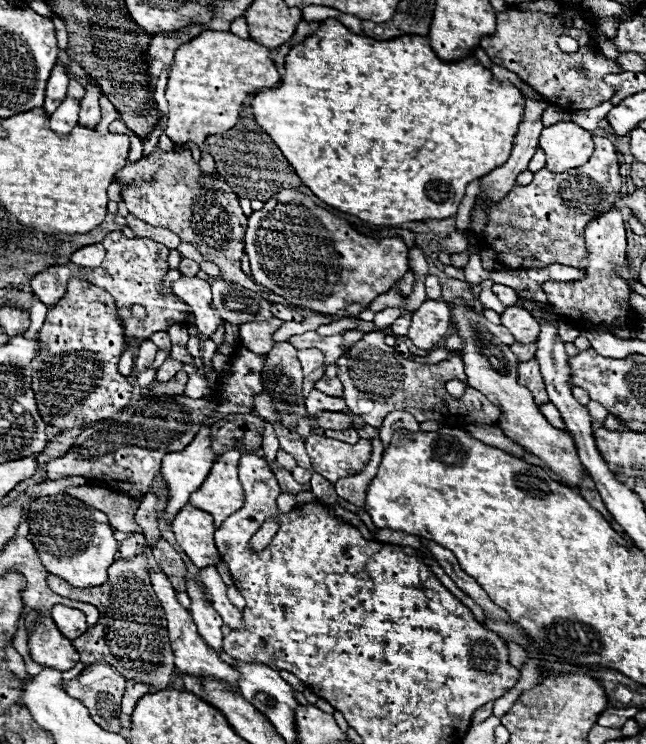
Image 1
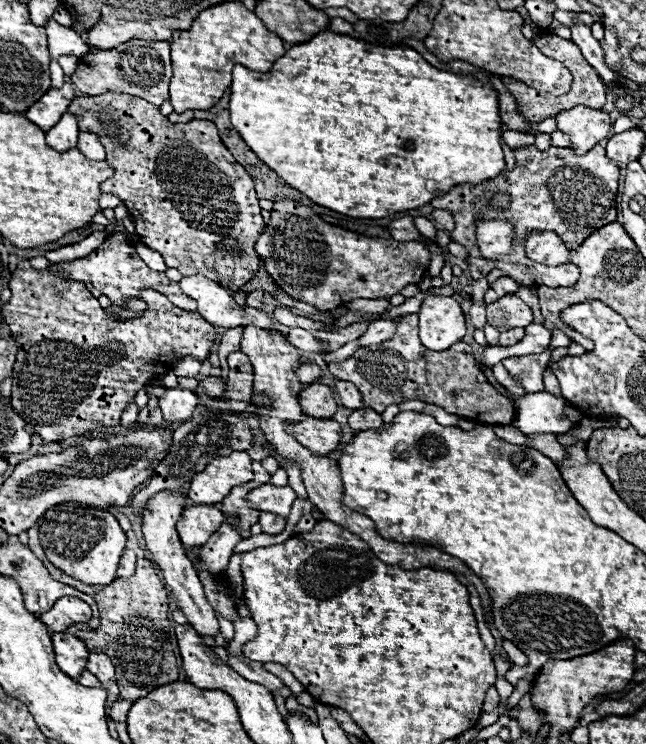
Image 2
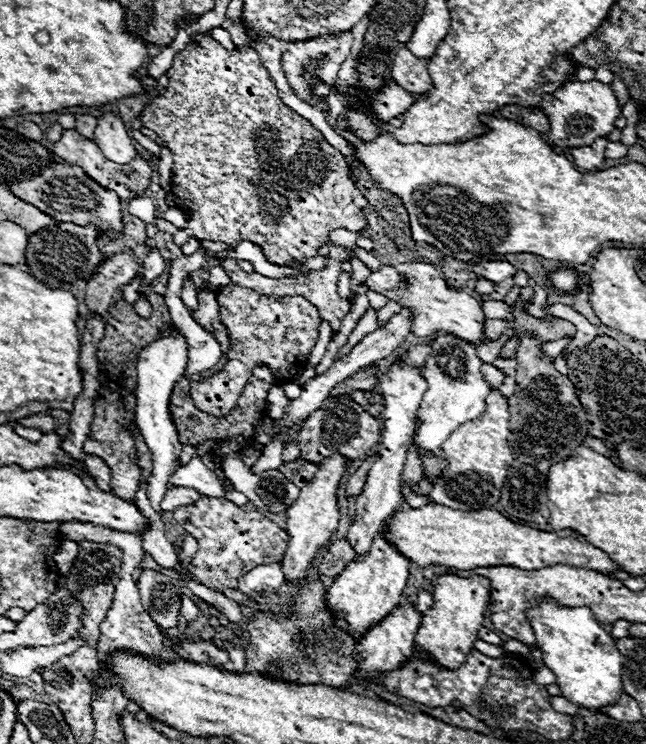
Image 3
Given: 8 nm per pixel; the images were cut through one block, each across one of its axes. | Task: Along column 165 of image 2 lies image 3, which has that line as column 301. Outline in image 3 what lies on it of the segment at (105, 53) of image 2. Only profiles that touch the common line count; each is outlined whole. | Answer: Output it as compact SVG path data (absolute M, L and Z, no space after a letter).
M342 32L342 34L332 34L332 36L320 36L316 40L290 42L290 44L286 44L286 50L282 54L282 70L284 70L284 76L286 76L294 96L304 100L306 104L318 108L320 112L324 112L324 116L328 116L330 106L328 106L326 100L322 100L320 96L312 94L312 84L322 82L326 86L334 86L336 74L338 74L340 66L348 58L348 52L342 52L342 50L350 48L350 44L352 44L352 34L350 32Z

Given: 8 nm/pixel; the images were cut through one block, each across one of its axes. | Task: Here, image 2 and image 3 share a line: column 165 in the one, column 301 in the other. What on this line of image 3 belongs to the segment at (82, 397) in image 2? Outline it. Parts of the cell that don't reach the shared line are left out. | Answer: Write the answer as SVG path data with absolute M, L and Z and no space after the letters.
M228 284L216 290L220 306L220 320L230 336L228 362L218 373L200 382L190 382L190 396L200 412L216 418L226 416L238 402L244 386L250 380L250 372L256 366L268 366L278 384L290 382L306 368L308 356L318 340L318 310L302 296L264 296L244 286Z

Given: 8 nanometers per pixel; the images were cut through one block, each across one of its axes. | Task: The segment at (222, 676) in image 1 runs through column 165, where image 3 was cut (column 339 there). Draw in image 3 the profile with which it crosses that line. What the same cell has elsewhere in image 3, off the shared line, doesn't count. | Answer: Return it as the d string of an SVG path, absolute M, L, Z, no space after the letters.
M380 530L366 552L366 556L354 556L352 562L336 576L336 580L328 588L328 606L348 614L346 620L352 628L352 636L358 638L370 624L384 618L392 608L398 606L402 598L402 590L406 586L408 578L408 564L410 560L400 554L384 536L384 530Z

